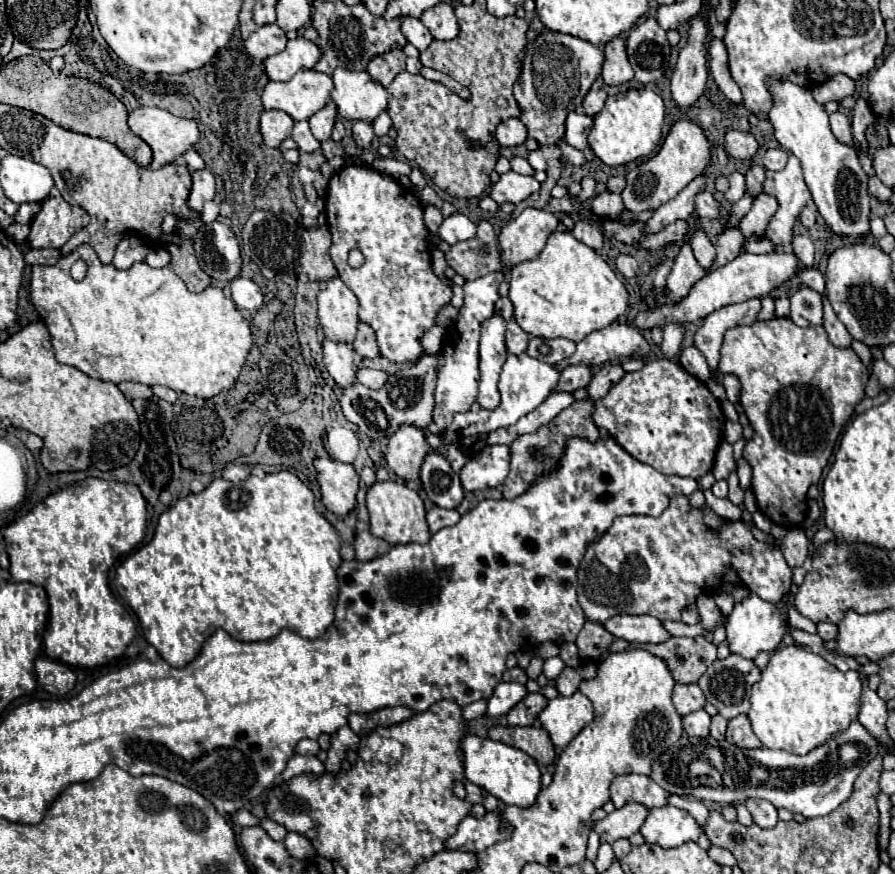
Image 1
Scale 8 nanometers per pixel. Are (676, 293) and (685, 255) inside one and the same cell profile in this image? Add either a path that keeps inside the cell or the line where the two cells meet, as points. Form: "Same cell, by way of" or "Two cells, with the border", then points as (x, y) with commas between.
Same cell, by way of (678, 274)

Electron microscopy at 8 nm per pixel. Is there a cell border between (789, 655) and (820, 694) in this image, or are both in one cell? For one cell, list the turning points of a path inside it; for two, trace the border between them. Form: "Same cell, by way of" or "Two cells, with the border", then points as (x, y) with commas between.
Same cell, by way of (797, 682)

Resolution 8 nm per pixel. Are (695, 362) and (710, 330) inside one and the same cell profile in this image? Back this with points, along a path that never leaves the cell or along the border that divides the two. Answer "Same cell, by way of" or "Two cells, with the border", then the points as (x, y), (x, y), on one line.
Two cells, with the border (693, 345), (704, 354), (708, 366), (711, 368), (712, 377), (706, 383)

